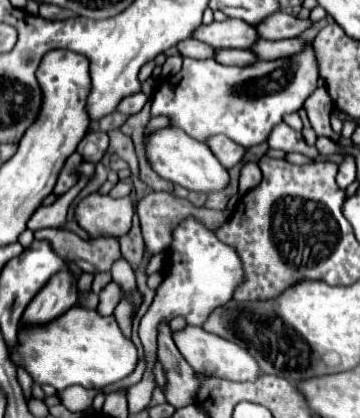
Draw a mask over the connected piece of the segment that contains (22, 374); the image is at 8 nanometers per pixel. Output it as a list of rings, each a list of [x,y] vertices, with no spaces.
[[[17,367],[17,381],[19,381],[21,389],[23,389],[25,399],[29,401],[29,399],[31,399],[31,387],[33,387],[33,379],[31,379],[31,375],[29,375],[29,373],[27,373],[23,367]]]

